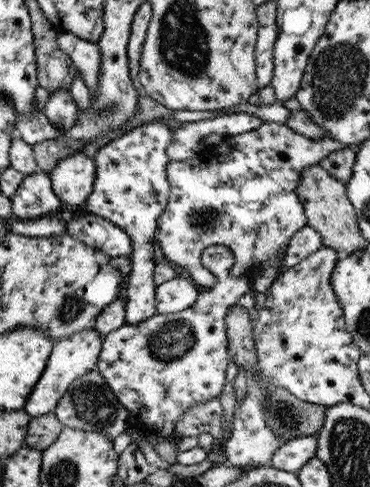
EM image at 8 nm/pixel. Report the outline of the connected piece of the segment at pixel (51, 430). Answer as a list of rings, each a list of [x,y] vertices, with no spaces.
[[[53,412],[30,417],[23,446],[42,451],[59,435],[63,425],[55,418]]]

